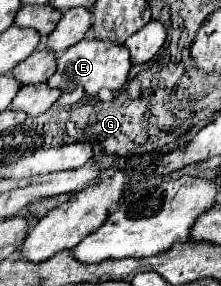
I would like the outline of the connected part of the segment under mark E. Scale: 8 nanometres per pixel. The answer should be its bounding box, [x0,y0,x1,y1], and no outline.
[46,38,130,96]

